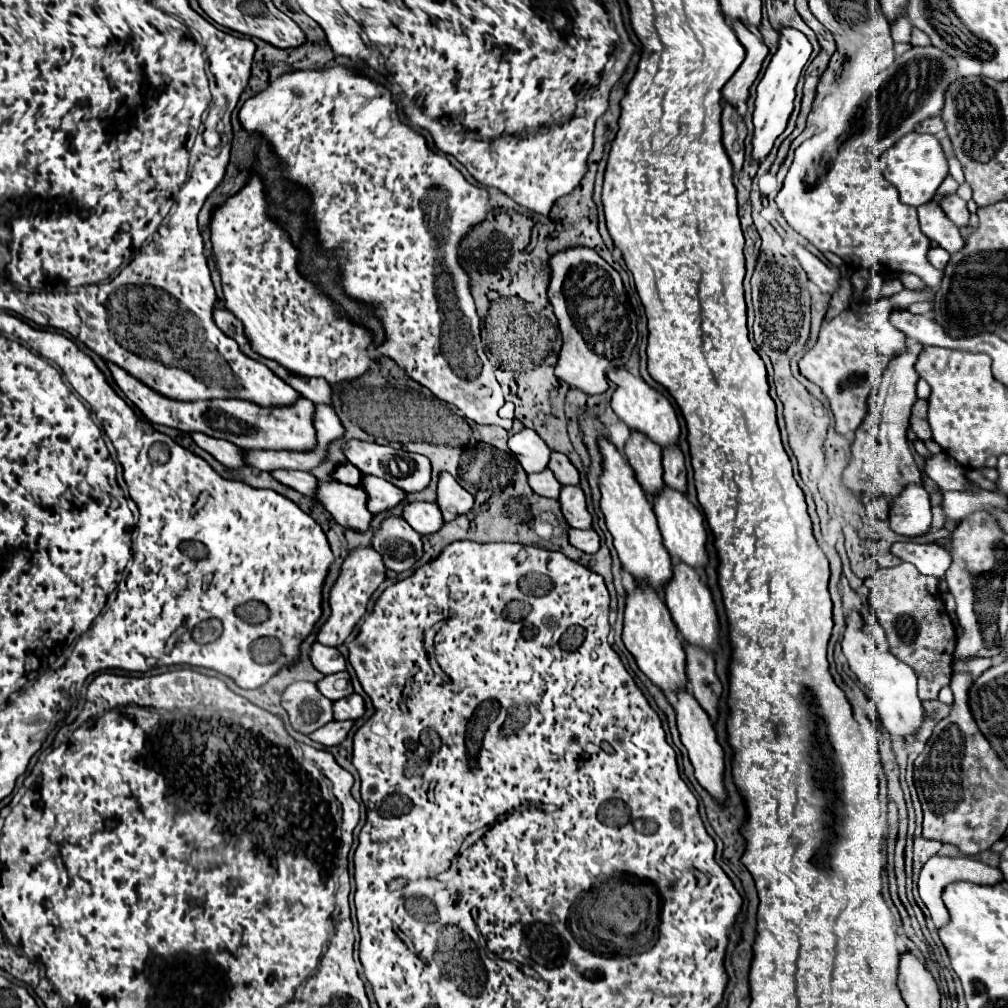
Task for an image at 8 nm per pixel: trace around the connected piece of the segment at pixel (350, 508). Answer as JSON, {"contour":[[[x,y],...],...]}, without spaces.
{"contour":[[[320,482],[318,502],[336,518],[344,528],[366,532],[372,522],[368,510],[368,494],[358,486],[340,482]]]}

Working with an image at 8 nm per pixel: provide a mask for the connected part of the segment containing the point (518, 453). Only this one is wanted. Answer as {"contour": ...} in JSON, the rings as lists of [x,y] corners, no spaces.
{"contour":[[[524,428],[522,432],[508,438],[508,448],[518,458],[526,472],[540,472],[548,466],[552,450],[544,444],[536,430]]]}

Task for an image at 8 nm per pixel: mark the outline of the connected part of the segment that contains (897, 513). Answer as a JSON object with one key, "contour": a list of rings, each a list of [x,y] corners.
{"contour":[[[910,482],[908,486],[904,486],[904,490],[896,496],[890,498],[890,514],[888,514],[888,522],[890,528],[902,536],[922,536],[930,530],[930,522],[932,522],[932,512],[930,512],[930,500],[928,500],[928,492],[922,484],[916,486],[916,482]]]}

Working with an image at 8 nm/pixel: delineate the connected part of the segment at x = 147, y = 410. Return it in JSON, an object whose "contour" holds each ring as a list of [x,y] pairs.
{"contour":[[[108,364],[116,384],[120,390],[132,400],[132,404],[152,422],[170,428],[178,428],[182,432],[202,432],[212,438],[224,438],[244,450],[288,450],[288,452],[310,452],[316,448],[316,430],[314,430],[314,414],[316,404],[312,400],[300,398],[296,406],[288,406],[288,410],[264,410],[262,406],[252,406],[252,402],[236,402],[236,400],[212,400],[212,402],[176,402],[164,398],[138,382],[134,376],[126,374],[122,368]]]}

